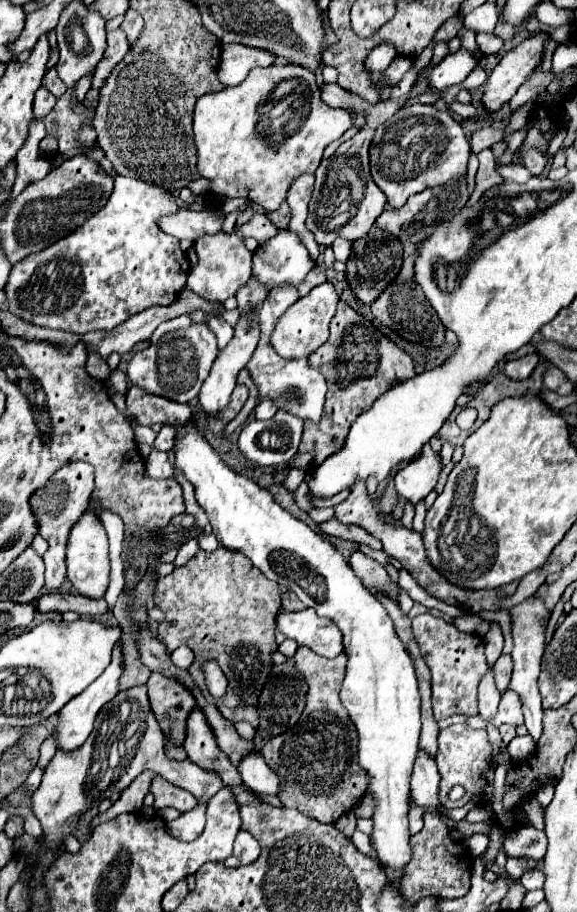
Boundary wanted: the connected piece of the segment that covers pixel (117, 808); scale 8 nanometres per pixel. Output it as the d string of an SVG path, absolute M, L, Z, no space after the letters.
M142 771L142 773L130 783L130 787L126 787L126 789L120 793L120 799L118 799L114 805L112 805L113 802L111 802L110 799L104 799L98 807L99 813L102 813L102 815L96 815L96 817L94 817L92 827L94 827L96 823L102 823L102 821L108 821L108 819L118 817L120 813L138 811L138 809L142 807L142 801L144 801L144 797L146 797L146 793L148 793L150 787L152 787L152 779L154 779L154 771Z

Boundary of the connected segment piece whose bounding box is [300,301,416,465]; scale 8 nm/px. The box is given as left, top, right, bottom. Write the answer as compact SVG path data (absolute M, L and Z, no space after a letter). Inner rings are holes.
M346 301L338 303L338 311L330 323L330 337L308 357L308 363L312 369L322 373L328 383L324 413L318 423L304 421L304 435L300 441L300 451L312 451L316 455L316 465L342 447L352 421L364 413L376 401L376 397L382 395L388 385L392 385L392 381L402 381L416 375L412 357L394 341L384 337Z

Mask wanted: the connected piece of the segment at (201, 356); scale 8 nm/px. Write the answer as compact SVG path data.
M192 323L188 329L178 329L166 333L156 345L136 353L132 361L128 363L126 377L132 385L152 393L160 395L178 403L192 403L198 393L202 383L206 381L210 367L216 359L218 347L216 347L216 337L208 329L206 323Z

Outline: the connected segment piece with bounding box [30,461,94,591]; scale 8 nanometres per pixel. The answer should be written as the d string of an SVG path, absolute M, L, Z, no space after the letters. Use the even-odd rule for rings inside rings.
M70 461L68 465L62 465L48 481L48 485L36 489L30 497L30 509L38 523L38 533L48 541L48 551L44 553L44 565L46 565L46 589L56 591L64 577L66 577L66 563L64 563L64 549L66 549L66 537L72 525L80 519L80 515L88 509L88 497L94 489L94 469L88 463L82 461Z

